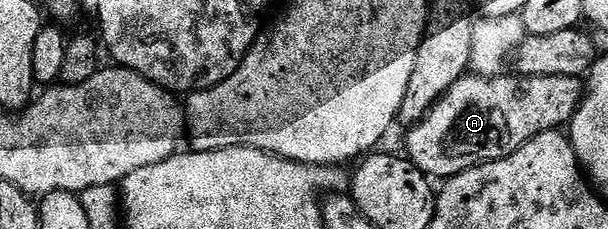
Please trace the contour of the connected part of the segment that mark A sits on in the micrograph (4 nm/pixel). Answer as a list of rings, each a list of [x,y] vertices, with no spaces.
[[[466,73],[422,119],[408,128],[404,154],[425,175],[444,181],[481,163],[515,153],[515,149],[527,145],[539,133],[564,128],[582,98],[583,83],[578,77]]]

